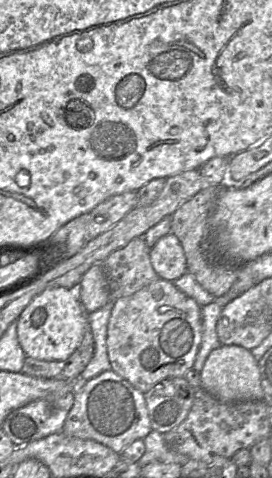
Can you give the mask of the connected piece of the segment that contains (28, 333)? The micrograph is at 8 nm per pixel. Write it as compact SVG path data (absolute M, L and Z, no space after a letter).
M48 288L36 296L18 318L17 335L26 357L44 361L68 359L80 346L88 324L75 289Z

